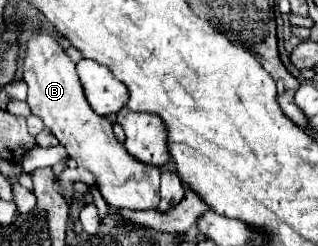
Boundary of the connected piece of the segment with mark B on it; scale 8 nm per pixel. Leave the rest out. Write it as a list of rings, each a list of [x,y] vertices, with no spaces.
[[[34,31],[26,43],[24,81],[28,85],[28,105],[52,135],[68,149],[70,157],[92,171],[98,179],[98,191],[110,207],[116,209],[157,209],[160,201],[160,167],[134,159],[114,137],[112,121],[94,113],[84,97],[76,63],[66,55],[62,45],[48,31]]]

